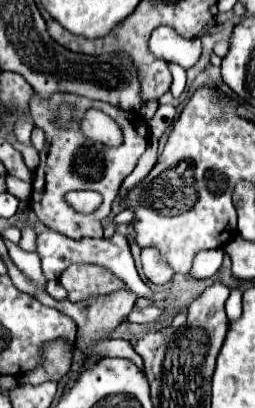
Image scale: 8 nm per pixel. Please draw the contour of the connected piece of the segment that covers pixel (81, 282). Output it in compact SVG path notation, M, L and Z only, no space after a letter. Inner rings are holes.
M72 264L62 276L60 284L66 288L72 302L80 302L98 294L112 294L116 290L126 290L126 284L112 274L112 270L94 264Z

